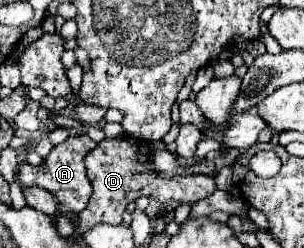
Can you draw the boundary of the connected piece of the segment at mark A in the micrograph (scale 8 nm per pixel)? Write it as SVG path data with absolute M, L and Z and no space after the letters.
M77 135L77 137L69 137L67 141L63 141L61 145L53 147L53 151L45 157L45 163L41 167L33 167L29 163L21 165L19 171L19 181L21 185L29 187L29 185L37 185L43 187L47 191L53 193L53 197L59 201L63 211L71 211L71 213L81 213L91 197L91 181L87 177L87 169L85 169L85 155L93 149L95 141L91 141L87 135Z

